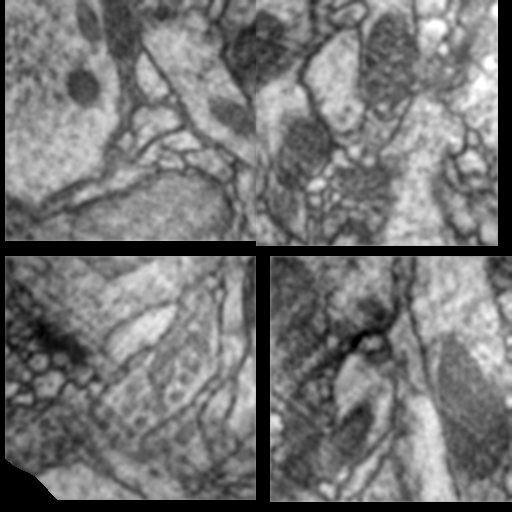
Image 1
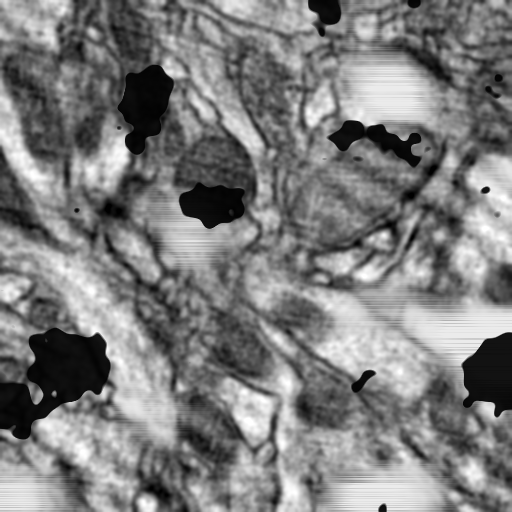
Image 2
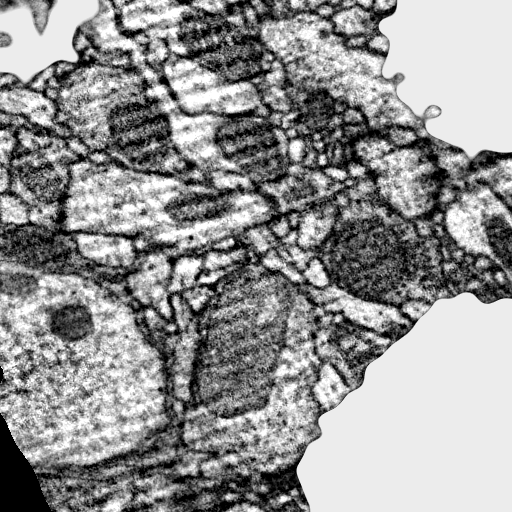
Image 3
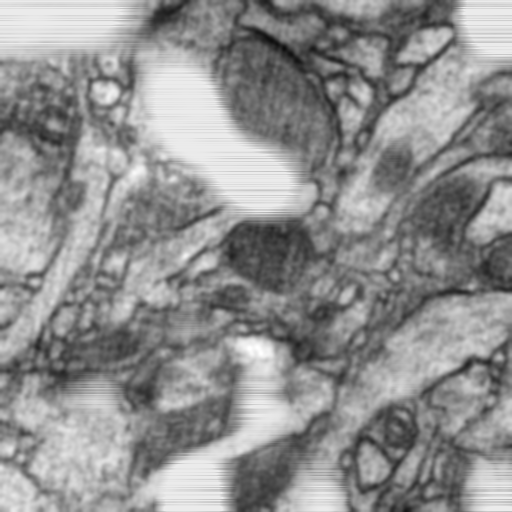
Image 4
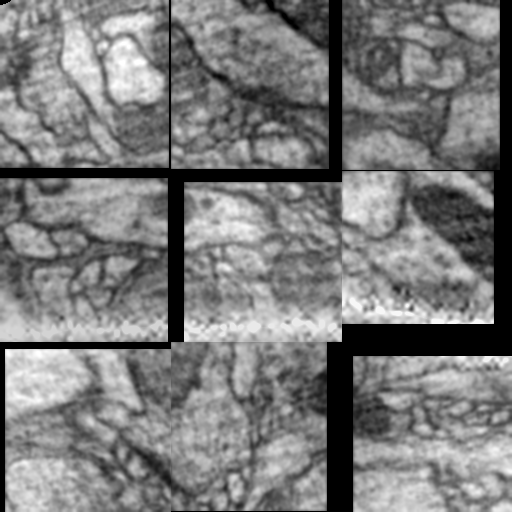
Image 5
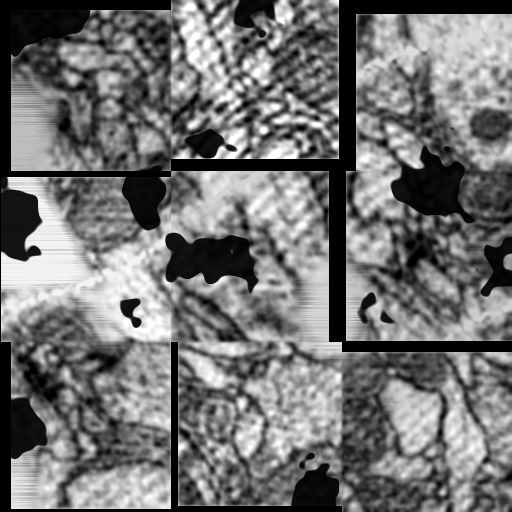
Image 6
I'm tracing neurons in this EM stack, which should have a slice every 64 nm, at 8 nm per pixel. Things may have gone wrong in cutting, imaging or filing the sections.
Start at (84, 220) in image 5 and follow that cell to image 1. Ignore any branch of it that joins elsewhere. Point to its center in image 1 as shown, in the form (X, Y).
(184, 50)

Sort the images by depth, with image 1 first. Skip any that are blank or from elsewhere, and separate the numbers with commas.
1, 3, 2, 4, 6, 5

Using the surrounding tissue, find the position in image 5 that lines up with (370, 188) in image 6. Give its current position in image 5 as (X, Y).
(381, 196)

